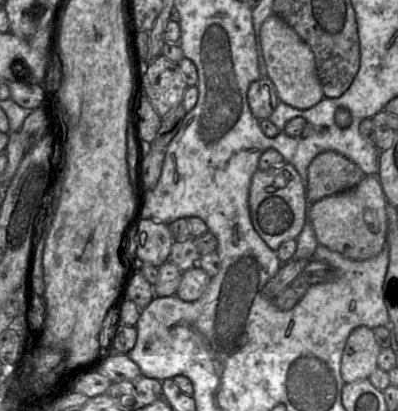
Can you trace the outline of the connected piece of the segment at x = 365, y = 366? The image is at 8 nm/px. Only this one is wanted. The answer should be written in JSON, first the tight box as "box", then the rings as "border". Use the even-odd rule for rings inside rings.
{"box":[340,326,380,383],"border":[[[367,326],[356,327],[349,334],[342,353],[340,371],[344,383],[368,379],[378,367],[380,350],[373,329]]]}

